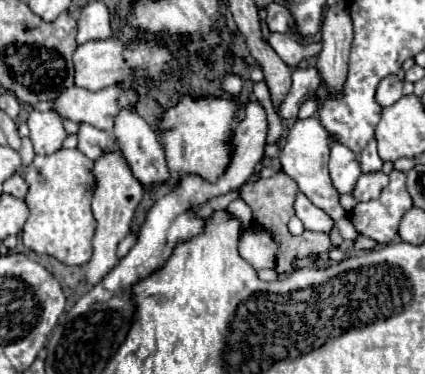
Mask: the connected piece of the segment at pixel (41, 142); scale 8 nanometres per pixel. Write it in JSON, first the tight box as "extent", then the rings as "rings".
{"extent":[28,109,68,155],"rings":[[[32,109],[28,115],[28,127],[36,155],[52,155],[62,147],[62,141],[68,137],[62,127],[62,119],[54,111],[42,113]]]}

